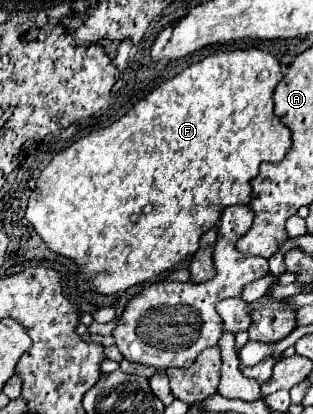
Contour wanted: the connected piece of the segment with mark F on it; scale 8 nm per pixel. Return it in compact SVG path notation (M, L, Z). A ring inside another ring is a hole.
M237 49L237 51L221 51L215 55L209 55L201 63L187 67L183 73L179 73L173 79L159 85L155 91L151 91L145 99L141 99L127 115L123 115L113 125L81 137L71 147L67 147L65 151L57 153L51 159L51 163L41 171L41 175L35 183L35 189L31 191L25 219L33 225L37 235L45 241L45 245L51 251L75 261L75 265L79 267L79 279L77 279L79 291L87 289L87 281L81 281L81 277L87 273L93 279L91 291L95 291L99 295L111 295L117 291L125 291L137 283L159 277L161 273L173 269L177 263L191 259L195 255L195 251L199 249L201 235L217 225L225 207L249 203L251 179L255 179L259 175L259 165L263 161L267 161L267 163L281 161L283 155L287 153L287 147L291 147L289 129L281 123L281 119L277 115L273 115L273 91L275 91L277 83L281 81L281 77L283 75L279 69L279 61L273 55L259 51L259 49Z

